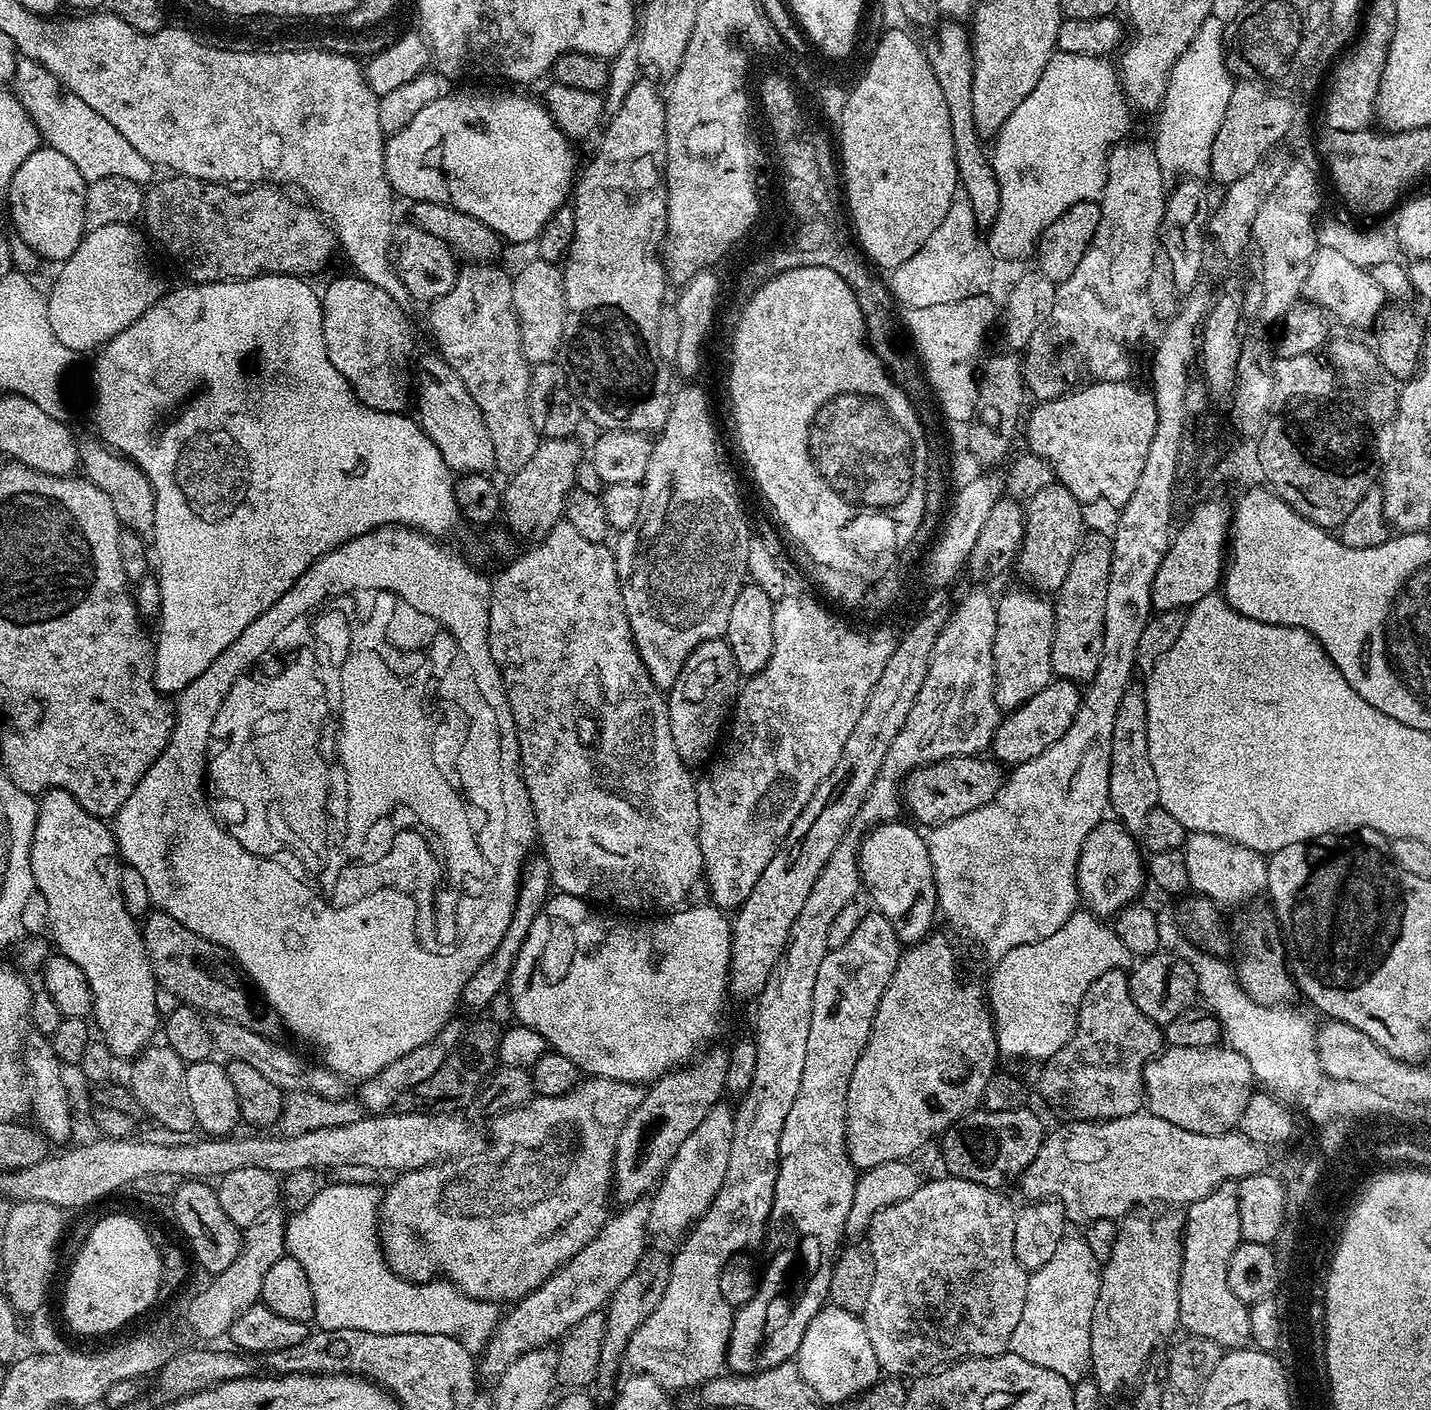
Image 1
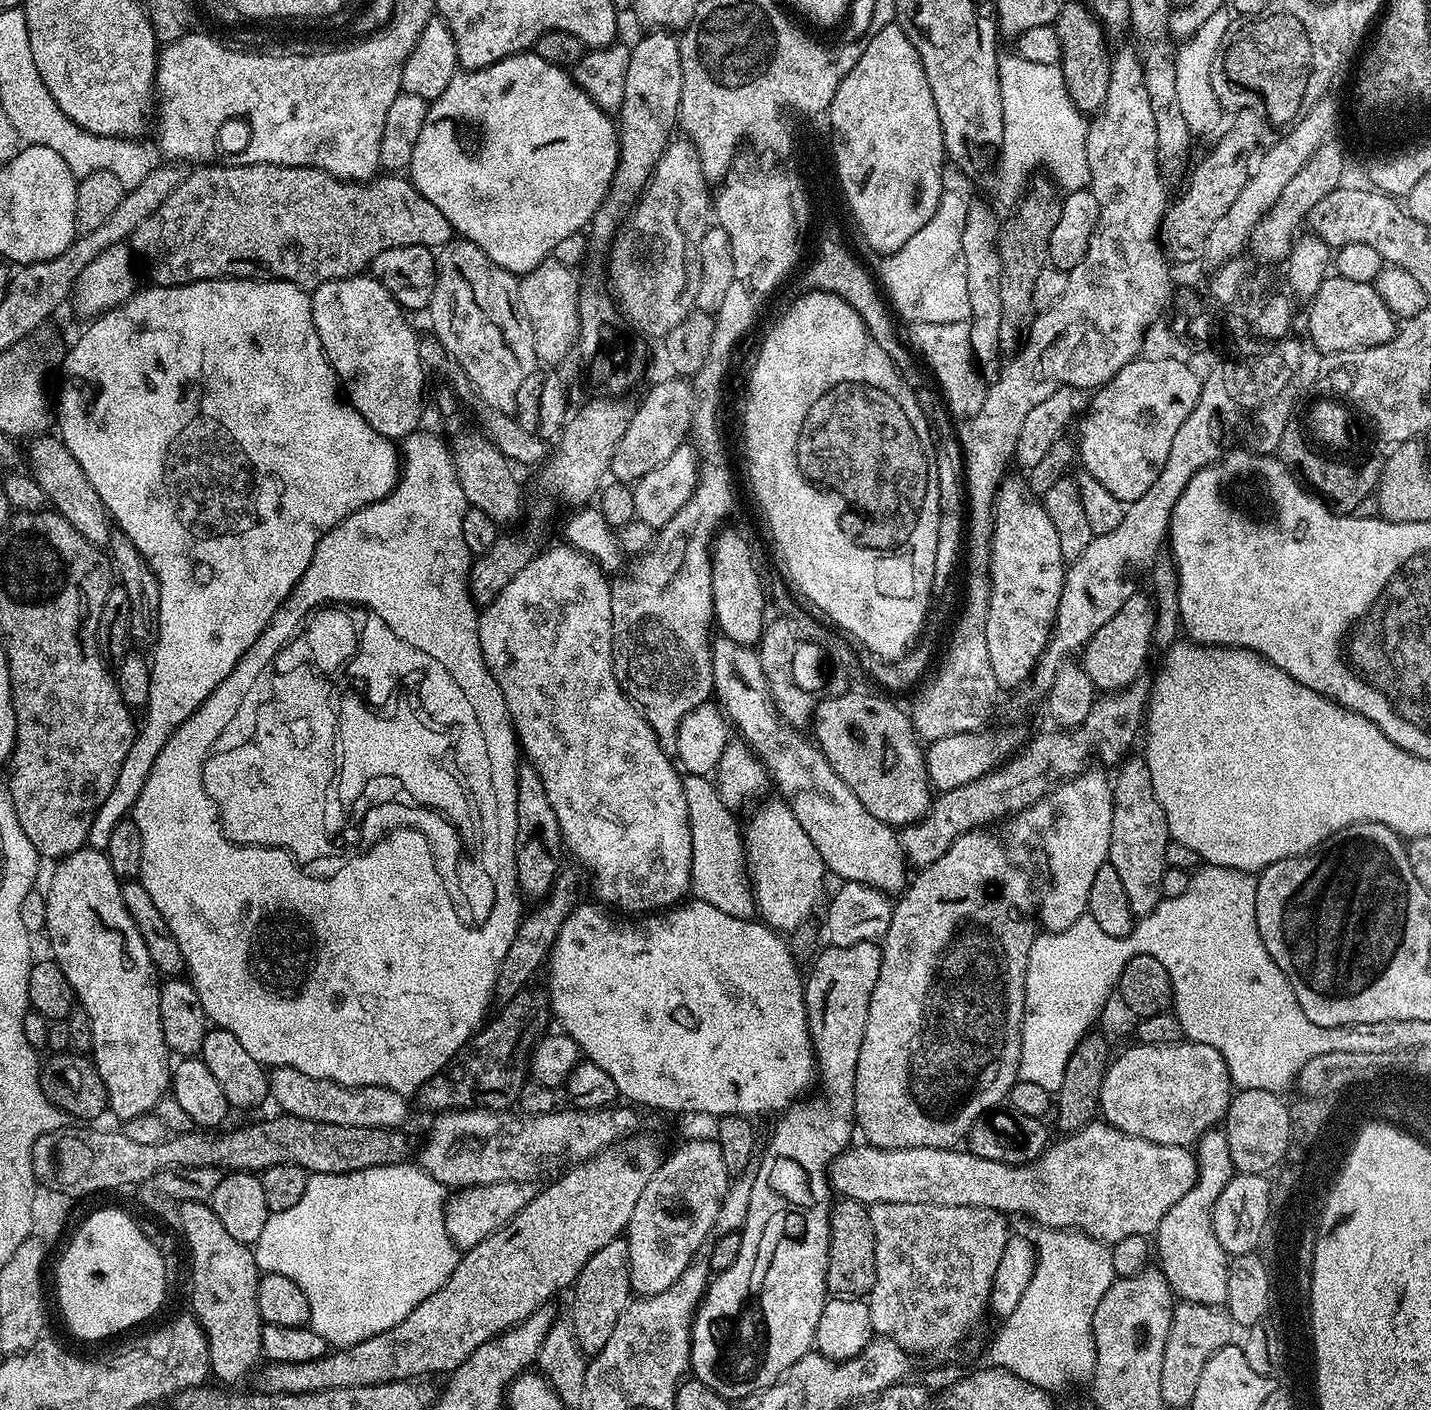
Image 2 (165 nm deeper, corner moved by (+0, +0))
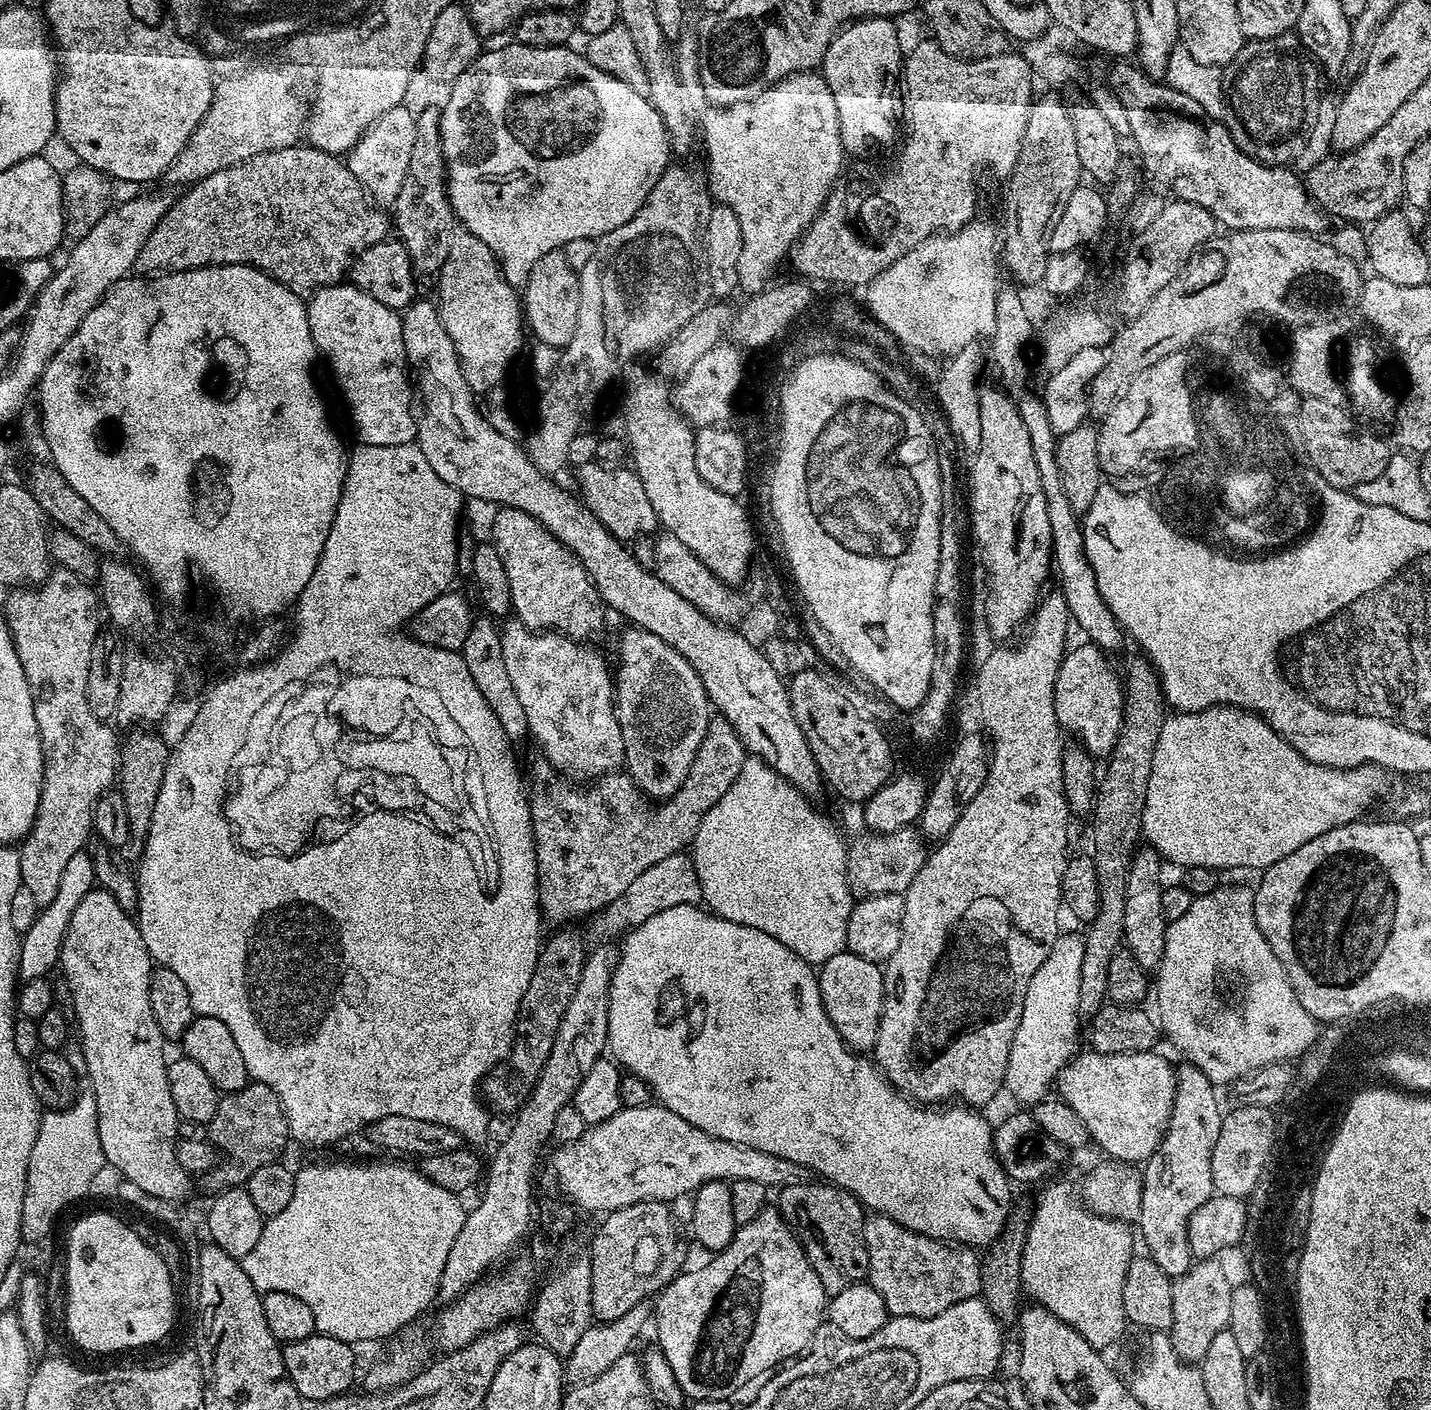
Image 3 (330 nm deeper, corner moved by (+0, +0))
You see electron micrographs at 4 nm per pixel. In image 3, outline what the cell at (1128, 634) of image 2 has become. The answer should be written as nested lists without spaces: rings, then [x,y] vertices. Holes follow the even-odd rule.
[[[1081,642],[1076,649],[1069,651],[1058,670],[1058,678],[1054,686],[1054,710],[1065,733],[1073,732],[1077,736],[1079,747],[1086,749],[1094,758],[1108,758],[1115,748],[1120,736],[1123,722],[1125,685],[1122,683],[1121,673],[1112,669],[1109,657],[1095,644]]]

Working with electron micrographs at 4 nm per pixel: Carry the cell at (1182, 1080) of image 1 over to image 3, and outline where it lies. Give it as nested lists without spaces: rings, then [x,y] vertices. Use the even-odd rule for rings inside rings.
[[[1091,1050],[1081,1051],[1075,1058],[1069,1060],[1068,1064],[1060,1071],[1058,1077],[1059,1099],[1066,1101],[1074,1114],[1078,1114],[1078,1118],[1082,1118],[1082,1122],[1086,1126],[1089,1137],[1094,1141],[1095,1147],[1099,1149],[1105,1157],[1113,1160],[1126,1160],[1129,1162],[1146,1162],[1154,1154],[1154,1150],[1162,1142],[1164,1131],[1168,1129],[1170,1122],[1170,1114],[1172,1113],[1172,1103],[1174,1102],[1174,1094],[1176,1093],[1176,1077],[1177,1073],[1174,1068],[1168,1065],[1168,1060],[1164,1056],[1159,1056],[1159,1051],[1151,1052],[1123,1052],[1122,1054],[1102,1054],[1101,1052],[1093,1052]]]

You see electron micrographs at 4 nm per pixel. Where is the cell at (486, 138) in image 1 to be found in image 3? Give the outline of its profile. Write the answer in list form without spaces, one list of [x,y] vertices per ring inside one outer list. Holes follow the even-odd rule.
[[[509,42],[505,48],[481,51],[475,62],[457,80],[452,81],[452,93],[440,108],[440,145],[444,155],[446,191],[452,213],[467,232],[474,234],[474,238],[482,238],[482,242],[490,246],[506,282],[510,282],[510,286],[517,290],[523,289],[534,262],[538,262],[542,254],[563,249],[564,244],[574,242],[574,238],[596,240],[608,232],[618,230],[618,226],[630,222],[630,218],[634,218],[634,214],[638,214],[640,207],[648,201],[652,187],[670,166],[671,160],[668,159],[673,159],[674,156],[672,142],[668,140],[668,131],[652,101],[647,96],[638,94],[638,90],[626,86],[626,82],[598,70],[598,66],[594,66],[587,55],[580,53],[579,56],[570,49],[568,46],[531,48],[525,44]]]

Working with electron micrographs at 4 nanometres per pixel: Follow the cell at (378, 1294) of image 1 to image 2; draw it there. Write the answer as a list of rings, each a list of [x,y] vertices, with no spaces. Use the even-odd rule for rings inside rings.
[[[411,1163],[387,1164],[386,1166],[374,1166],[366,1170],[357,1172],[347,1172],[346,1174],[318,1174],[317,1172],[309,1175],[306,1182],[306,1190],[302,1198],[298,1198],[298,1203],[290,1206],[290,1210],[282,1210],[269,1215],[266,1226],[262,1226],[262,1234],[258,1234],[254,1251],[256,1253],[256,1266],[261,1273],[286,1274],[286,1278],[291,1278],[300,1289],[302,1294],[306,1294],[306,1302],[310,1302],[310,1318],[308,1324],[318,1334],[322,1334],[324,1341],[333,1349],[349,1348],[358,1342],[366,1342],[366,1338],[374,1338],[374,1334],[382,1334],[410,1314],[414,1306],[426,1302],[430,1294],[434,1294],[454,1274],[458,1266],[461,1253],[456,1244],[450,1238],[446,1230],[446,1218],[444,1217],[444,1206],[450,1195],[449,1189],[443,1184],[439,1184],[429,1172],[425,1172],[419,1166],[413,1166]]]

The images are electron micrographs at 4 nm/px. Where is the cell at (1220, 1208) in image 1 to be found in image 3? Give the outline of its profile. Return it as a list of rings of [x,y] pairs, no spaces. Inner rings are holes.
[[[1187,1062],[1181,1063],[1181,1068],[1178,1068],[1178,1075],[1176,1077],[1176,1093],[1174,1094],[1174,1102],[1172,1103],[1172,1113],[1170,1114],[1170,1122],[1168,1123],[1168,1129],[1164,1131],[1164,1137],[1159,1146],[1154,1150],[1154,1154],[1142,1168],[1142,1175],[1144,1177],[1144,1185],[1142,1186],[1142,1206],[1140,1207],[1140,1214],[1138,1217],[1138,1225],[1140,1224],[1140,1232],[1138,1228],[1138,1236],[1144,1239],[1144,1244],[1147,1255],[1152,1258],[1153,1262],[1166,1273],[1168,1277],[1175,1278],[1186,1274],[1192,1269],[1194,1263],[1194,1257],[1191,1252],[1190,1242],[1187,1240],[1187,1226],[1190,1222],[1190,1216],[1194,1213],[1194,1210],[1202,1206],[1203,1203],[1213,1197],[1214,1189],[1212,1187],[1212,1159],[1214,1158],[1214,1142],[1218,1142],[1218,1130],[1220,1129],[1220,1122],[1222,1119],[1222,1107],[1216,1101],[1217,1089],[1206,1078],[1206,1074],[1202,1074],[1198,1070],[1198,1066],[1189,1064]]]

